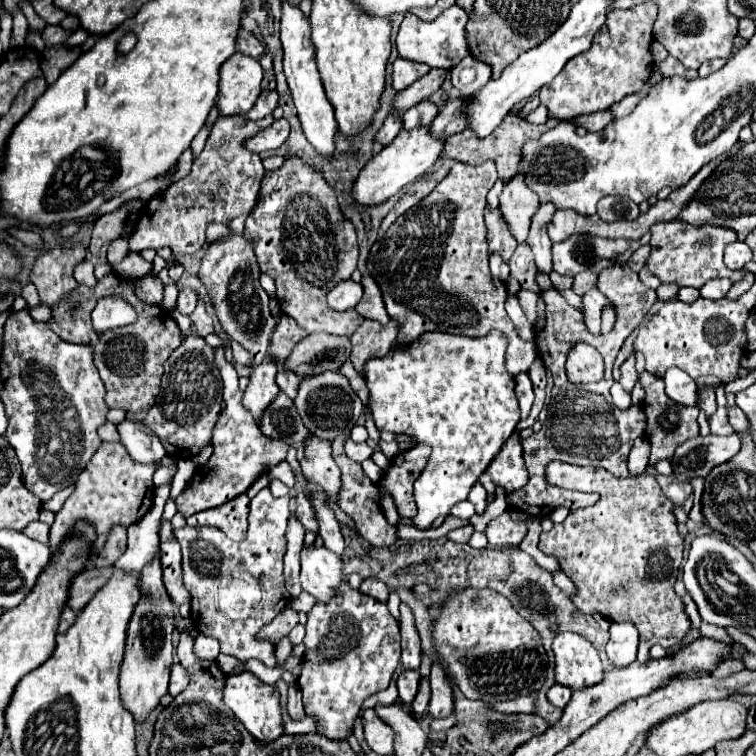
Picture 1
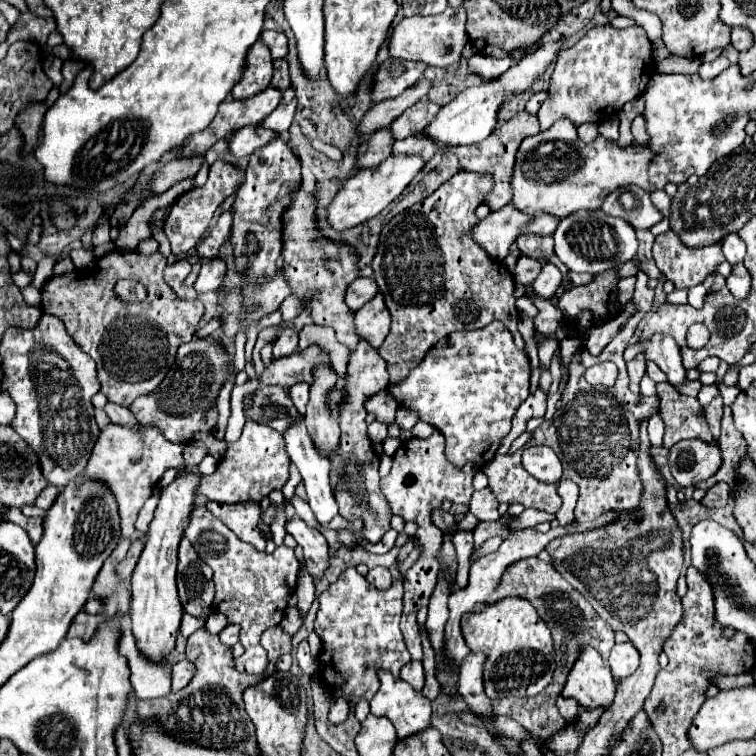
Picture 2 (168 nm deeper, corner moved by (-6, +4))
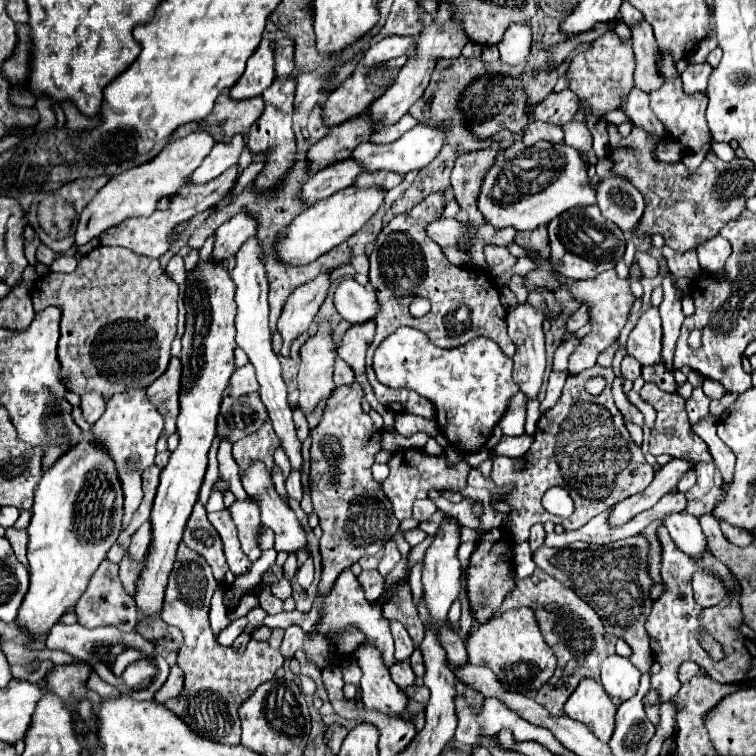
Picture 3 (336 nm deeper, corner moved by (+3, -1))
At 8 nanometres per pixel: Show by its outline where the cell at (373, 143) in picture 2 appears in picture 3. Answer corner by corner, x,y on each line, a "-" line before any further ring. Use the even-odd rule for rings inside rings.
347,158
341,162
335,162
323,170
319,170
303,188
301,196
307,204
313,204
317,200
323,200
355,182
355,176
363,172
363,166
357,164
355,158

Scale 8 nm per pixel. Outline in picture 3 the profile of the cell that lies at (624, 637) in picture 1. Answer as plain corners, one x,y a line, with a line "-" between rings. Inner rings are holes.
609,656
601,666
601,684
611,698
627,700
639,688
641,672
623,656

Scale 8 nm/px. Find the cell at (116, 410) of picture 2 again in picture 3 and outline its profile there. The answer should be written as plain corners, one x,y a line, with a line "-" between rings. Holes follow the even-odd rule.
89,392
89,394
81,396
81,410
83,410
85,420
89,424
95,424
99,420
99,416
105,412
105,400
97,392

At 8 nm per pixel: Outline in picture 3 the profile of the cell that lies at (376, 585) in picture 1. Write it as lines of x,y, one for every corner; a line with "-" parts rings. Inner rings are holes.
363,570
359,574
359,582
361,582
363,590
365,590
367,600
379,598
383,594
383,590
385,590
385,578
377,570

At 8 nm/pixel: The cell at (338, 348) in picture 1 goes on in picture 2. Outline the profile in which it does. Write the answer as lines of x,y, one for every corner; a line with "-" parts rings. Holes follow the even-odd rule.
308,347
308,351
294,351
292,355
284,355
274,359
256,379
262,385
280,385
292,387
294,383
306,381
312,383
312,367
316,363
330,361
318,347

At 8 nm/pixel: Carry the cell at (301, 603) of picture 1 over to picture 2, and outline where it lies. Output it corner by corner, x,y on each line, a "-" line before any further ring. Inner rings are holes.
288,607
288,609
284,611
284,617
282,617
282,621
280,621
280,627
282,627
282,631
288,633
290,637
294,637
294,635
298,633
298,629
302,627
302,617
300,617
300,613
296,611
296,607

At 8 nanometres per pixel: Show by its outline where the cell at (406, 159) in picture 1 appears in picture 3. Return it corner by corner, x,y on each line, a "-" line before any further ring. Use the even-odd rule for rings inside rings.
349,186
345,190
335,192
333,196
325,198
325,200
315,202
303,214
299,214
291,222
287,234
277,240
279,258
291,266
303,266
303,264
319,258
321,254
329,252
331,248
345,242
349,236
353,236
379,210
383,198
385,198
383,188

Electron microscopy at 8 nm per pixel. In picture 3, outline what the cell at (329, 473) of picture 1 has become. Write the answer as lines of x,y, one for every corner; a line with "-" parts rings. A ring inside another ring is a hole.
329,322
319,324
311,338
301,348
299,364
299,408
307,416
317,410
319,402
329,398
335,390
333,382
333,348
335,342
329,336

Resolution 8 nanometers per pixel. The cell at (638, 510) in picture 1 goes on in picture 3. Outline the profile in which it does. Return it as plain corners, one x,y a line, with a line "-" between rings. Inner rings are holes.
643,534
597,548
575,546
559,550
541,546
533,552
533,560
543,572
555,576
555,580
567,584
567,588
587,600
587,604
591,604
591,608
595,608
595,612
601,616
605,630
629,644
629,648
633,650
629,658
631,664
635,664
641,674
649,672
653,664
653,654
649,648
651,638
647,636
645,622
653,604
653,600
649,598
653,580
649,576
649,540
645,540

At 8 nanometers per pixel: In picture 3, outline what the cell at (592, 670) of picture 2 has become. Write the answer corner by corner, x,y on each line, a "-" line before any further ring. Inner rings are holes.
583,678
563,706
565,714
583,722
601,742
609,742
615,728
617,704
593,678

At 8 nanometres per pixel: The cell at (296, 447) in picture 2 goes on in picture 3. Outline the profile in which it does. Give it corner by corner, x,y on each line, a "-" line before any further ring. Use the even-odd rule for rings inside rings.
249,238
237,252
237,266
231,274
235,286
237,286
237,294
235,294
235,302
237,302
237,318
235,318
235,326
237,326
237,344
245,350
245,354
249,356
249,362
255,366
257,370
257,380
261,384
259,394
263,404
267,406
269,412
269,420
273,422
273,430
279,436
279,446
285,450
289,464
293,470
303,472
303,454
301,454
301,440
297,438
295,432
295,422
291,416
291,408
289,408
289,400
287,400
287,386
283,382
281,376
281,366
277,356
271,350
271,330
267,326
267,314
269,314
269,304
267,304
267,278
265,278
265,268
261,262
261,250
257,246
255,238

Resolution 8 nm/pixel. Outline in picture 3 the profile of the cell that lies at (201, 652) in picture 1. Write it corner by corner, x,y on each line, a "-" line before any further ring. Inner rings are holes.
239,618
239,620
231,622
227,628
223,628
223,632
219,632
219,644
223,644
223,646
231,646
233,640
243,632
245,624
247,624
247,620
245,620
245,618

